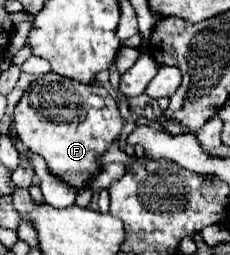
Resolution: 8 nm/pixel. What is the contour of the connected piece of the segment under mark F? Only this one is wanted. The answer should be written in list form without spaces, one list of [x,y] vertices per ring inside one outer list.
[[[48,72],[44,76],[40,76],[38,80],[34,80],[28,90],[24,92],[22,100],[16,104],[16,132],[18,138],[22,140],[22,144],[32,152],[38,154],[46,160],[48,172],[56,178],[60,178],[62,182],[66,182],[68,186],[76,188],[76,190],[84,190],[90,188],[92,178],[100,172],[102,164],[98,162],[112,144],[118,142],[120,132],[124,128],[124,118],[118,110],[116,100],[98,84],[80,84],[72,78],[64,78],[58,76],[54,72]]]

